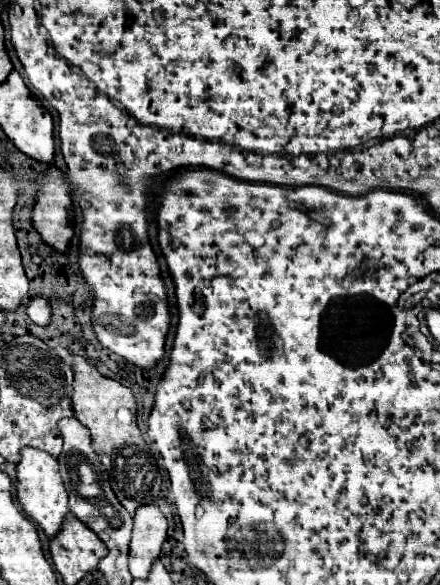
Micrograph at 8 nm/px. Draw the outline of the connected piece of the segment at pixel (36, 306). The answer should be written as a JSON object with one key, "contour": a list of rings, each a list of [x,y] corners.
{"contour":[[[43,296],[33,298],[33,302],[29,302],[27,314],[29,314],[29,318],[31,318],[35,324],[39,324],[39,326],[49,324],[49,322],[51,322],[51,310],[49,310],[47,298],[43,298]]]}

